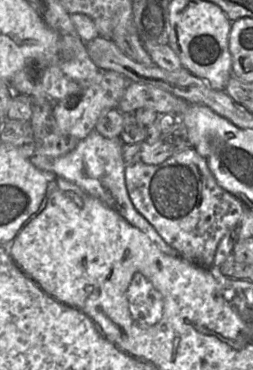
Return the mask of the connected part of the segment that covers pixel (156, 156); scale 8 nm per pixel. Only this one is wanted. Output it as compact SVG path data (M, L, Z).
M178 120L156 142L123 145L122 154L126 168L126 164L138 161L147 165L158 165L176 153L191 148L193 145L187 127Z

